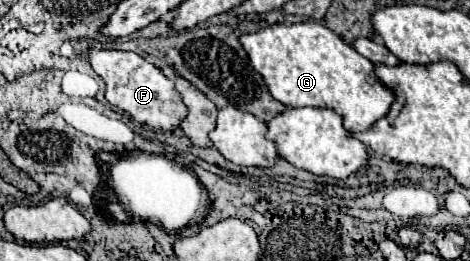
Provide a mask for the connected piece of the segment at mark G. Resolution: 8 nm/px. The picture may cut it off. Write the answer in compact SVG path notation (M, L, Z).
M319 23L271 25L241 37L251 65L263 75L271 95L287 107L327 107L343 117L349 131L367 131L395 103L395 93L379 81L375 65Z

